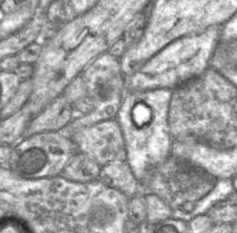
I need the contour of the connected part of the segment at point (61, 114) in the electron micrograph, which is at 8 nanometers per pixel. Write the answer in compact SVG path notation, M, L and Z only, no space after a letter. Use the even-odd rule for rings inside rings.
M63 95L57 96L29 122L24 137L45 131L65 131L72 120L72 104Z

